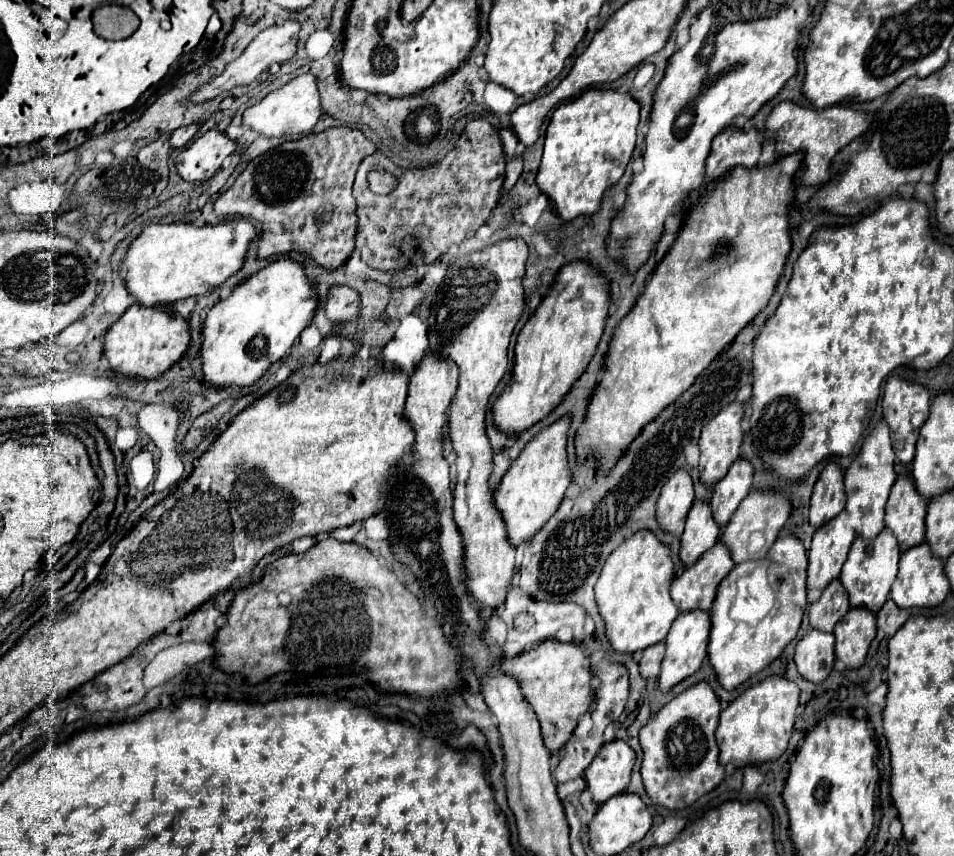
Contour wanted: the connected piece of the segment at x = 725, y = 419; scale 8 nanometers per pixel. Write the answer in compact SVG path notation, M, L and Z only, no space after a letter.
M730 403L716 415L700 435L700 481L704 485L716 485L728 467L740 457L742 445L742 403Z

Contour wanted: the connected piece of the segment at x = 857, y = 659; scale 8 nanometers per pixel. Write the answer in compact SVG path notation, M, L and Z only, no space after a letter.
M848 611L848 615L844 615L844 619L836 625L834 631L836 637L836 659L840 659L846 669L858 669L864 665L866 661L866 653L870 649L872 639L876 637L876 615L868 615L868 611Z

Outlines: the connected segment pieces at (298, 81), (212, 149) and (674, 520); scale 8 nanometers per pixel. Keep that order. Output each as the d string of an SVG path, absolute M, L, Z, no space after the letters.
M312 73L298 75L284 87L268 93L260 103L248 107L244 111L244 125L252 127L254 131L266 137L282 137L282 135L306 135L318 123L322 115L320 107L320 93L318 93L318 79Z
M210 129L210 131L206 131L204 135L200 135L198 139L194 139L194 141L178 155L178 159L176 159L176 169L178 169L178 173L180 173L180 177L182 177L184 181L192 181L192 183L196 183L196 181L206 181L206 179L210 179L210 177L222 167L224 159L230 157L230 155L236 151L236 147L238 147L238 143L236 143L234 139L230 139L224 131Z
M676 471L664 485L656 507L656 521L662 531L680 537L684 531L686 515L694 503L692 479L686 471Z

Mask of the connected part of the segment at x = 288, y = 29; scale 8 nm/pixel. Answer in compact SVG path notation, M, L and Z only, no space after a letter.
M290 19L284 21L282 25L272 25L272 27L264 29L264 31L246 47L246 51L226 67L224 75L216 77L216 79L212 79L212 83L206 83L204 87L200 87L200 91L196 91L196 93L190 97L190 101L192 101L192 103L204 103L204 99L212 99L212 97L220 95L222 91L230 91L230 89L234 89L234 87L250 85L250 83L252 83L262 71L266 71L272 63L286 63L286 61L290 61L290 59L294 57L294 53L296 53L298 33L300 33L300 23L298 23L298 21L290 21Z

